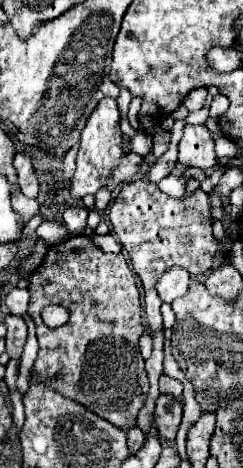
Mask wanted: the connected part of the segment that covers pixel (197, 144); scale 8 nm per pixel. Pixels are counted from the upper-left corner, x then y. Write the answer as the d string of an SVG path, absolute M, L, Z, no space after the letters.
M204 125L184 127L178 161L184 163L186 167L198 167L198 169L212 169L216 165L214 141L210 137L210 131Z

